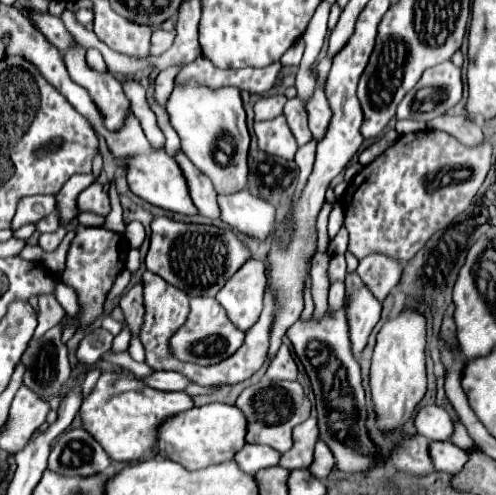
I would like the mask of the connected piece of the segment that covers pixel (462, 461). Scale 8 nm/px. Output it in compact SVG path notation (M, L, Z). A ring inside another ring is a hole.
M446 441L446 443L430 443L430 451L432 451L436 471L446 471L446 473L454 475L454 473L462 471L464 465L468 463L468 451L456 447L450 441Z

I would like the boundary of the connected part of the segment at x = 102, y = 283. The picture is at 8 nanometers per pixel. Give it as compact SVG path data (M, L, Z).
M84 225L76 227L76 235L70 243L66 269L64 269L64 275L68 275L70 279L62 279L62 283L72 287L78 295L78 305L80 305L78 323L82 329L92 325L102 315L106 295L116 275L124 269L126 255L128 255L128 241L124 239L124 235L108 231L104 227L84 227Z

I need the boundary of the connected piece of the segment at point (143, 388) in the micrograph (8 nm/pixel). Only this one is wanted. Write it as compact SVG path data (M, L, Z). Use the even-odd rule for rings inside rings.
M118 369L104 371L100 375L96 387L82 401L80 417L84 429L94 435L94 439L104 447L110 459L130 463L142 459L144 453L154 449L158 425L162 423L162 419L186 411L190 407L194 407L194 403L186 393L166 393L152 389L142 379L134 377L130 371Z

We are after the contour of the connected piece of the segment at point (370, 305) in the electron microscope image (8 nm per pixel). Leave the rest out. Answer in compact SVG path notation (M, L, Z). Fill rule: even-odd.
M356 271L348 273L346 275L346 319L348 319L352 353L356 355L356 359L360 359L372 327L378 323L380 311L382 311L382 303L372 295L372 291L364 285L358 273Z

